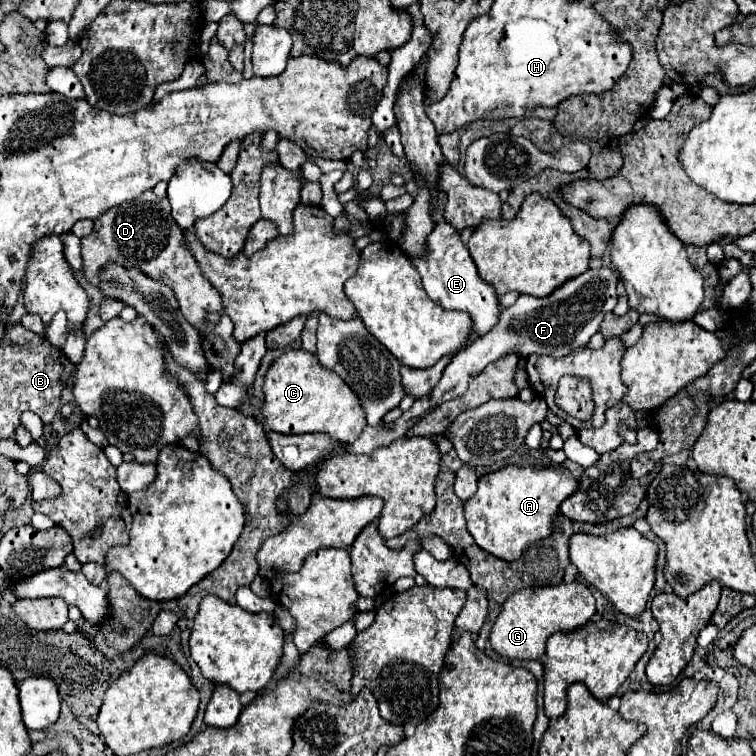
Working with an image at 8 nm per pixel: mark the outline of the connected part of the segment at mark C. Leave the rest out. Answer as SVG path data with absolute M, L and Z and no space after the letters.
M290 350L270 366L264 382L262 418L266 430L280 434L324 432L344 444L352 444L368 424L352 388L336 372L322 368L318 358L306 350Z

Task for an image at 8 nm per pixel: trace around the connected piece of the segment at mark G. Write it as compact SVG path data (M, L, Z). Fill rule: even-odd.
M582 582L518 590L502 604L502 610L490 632L490 642L492 648L504 658L538 660L546 652L548 636L580 628L594 616L594 612L596 612L596 600L590 588Z

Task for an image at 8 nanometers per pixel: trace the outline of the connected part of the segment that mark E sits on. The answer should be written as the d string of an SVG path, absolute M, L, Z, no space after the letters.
M440 222L428 234L426 246L428 246L428 254L410 258L410 262L418 270L418 274L422 276L424 290L428 292L428 296L436 304L440 304L442 308L466 310L474 320L472 338L486 334L498 322L498 316L500 316L498 296L496 296L494 288L478 276L478 270L476 270L476 264L474 264L470 252L468 252L468 246L464 246L464 242L460 240L460 232L456 232L446 222Z

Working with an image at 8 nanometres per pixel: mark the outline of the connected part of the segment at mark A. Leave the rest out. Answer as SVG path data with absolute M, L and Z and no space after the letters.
M506 466L478 480L478 492L466 500L464 514L474 542L488 554L514 562L532 544L552 534L552 522L562 500L578 490L578 480L564 466Z

